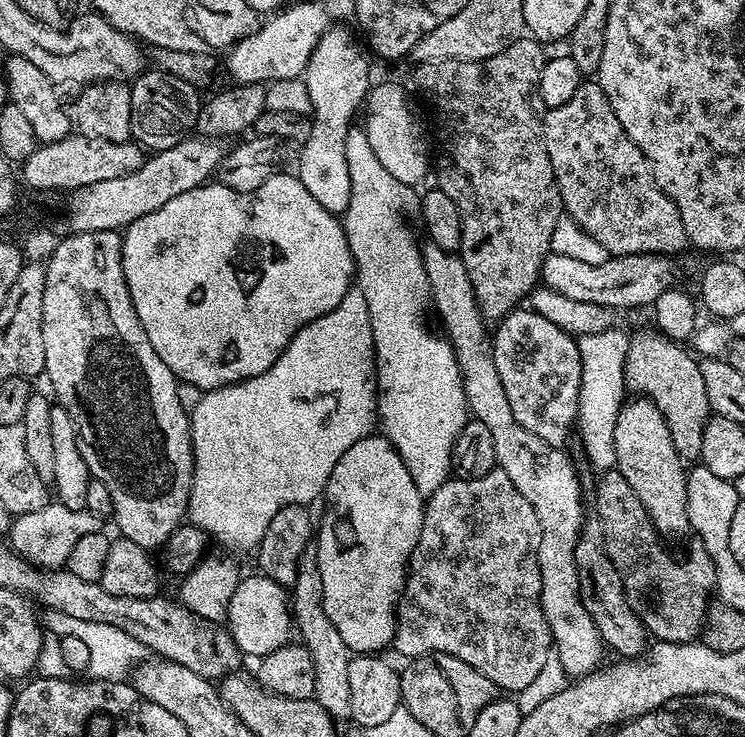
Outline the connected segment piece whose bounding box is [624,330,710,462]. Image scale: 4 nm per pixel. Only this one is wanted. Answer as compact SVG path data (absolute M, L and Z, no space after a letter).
M651 331L640 332L636 337L633 335L629 339L624 383L629 393L647 398L650 402L654 402L654 406L658 406L674 438L674 446L680 459L685 462L699 461L702 430L706 430L706 422L710 415L700 360L683 343L667 340L659 331Z

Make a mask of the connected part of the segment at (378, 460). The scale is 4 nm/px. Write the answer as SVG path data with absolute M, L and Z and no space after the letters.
M373 434L354 442L338 466L330 473L324 487L322 505L324 517L318 520L318 535L314 547L318 554L318 570L322 570L322 598L326 615L334 622L342 642L356 654L380 654L393 643L396 634L396 602L408 574L408 560L418 542L424 521L425 497L420 495L406 462L383 434Z

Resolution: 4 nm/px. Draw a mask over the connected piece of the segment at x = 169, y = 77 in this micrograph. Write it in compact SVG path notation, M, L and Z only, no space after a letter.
M159 70L148 71L141 71L130 84L131 139L148 150L156 144L169 144L173 148L178 146L178 142L193 135L202 96L196 93L199 92L197 85L182 82L182 78L174 78L174 74Z

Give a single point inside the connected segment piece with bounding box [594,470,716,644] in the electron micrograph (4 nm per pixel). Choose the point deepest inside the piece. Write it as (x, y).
(670, 596)

